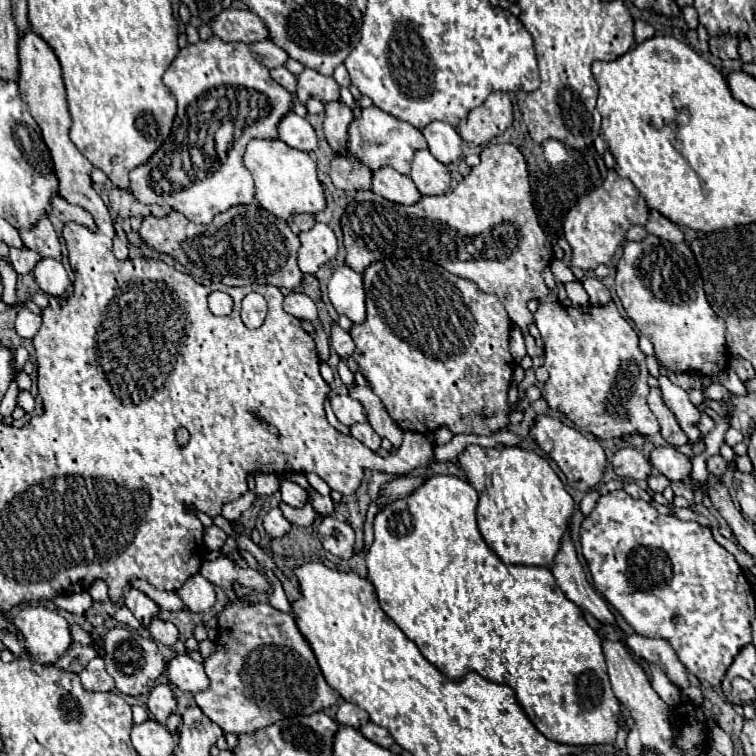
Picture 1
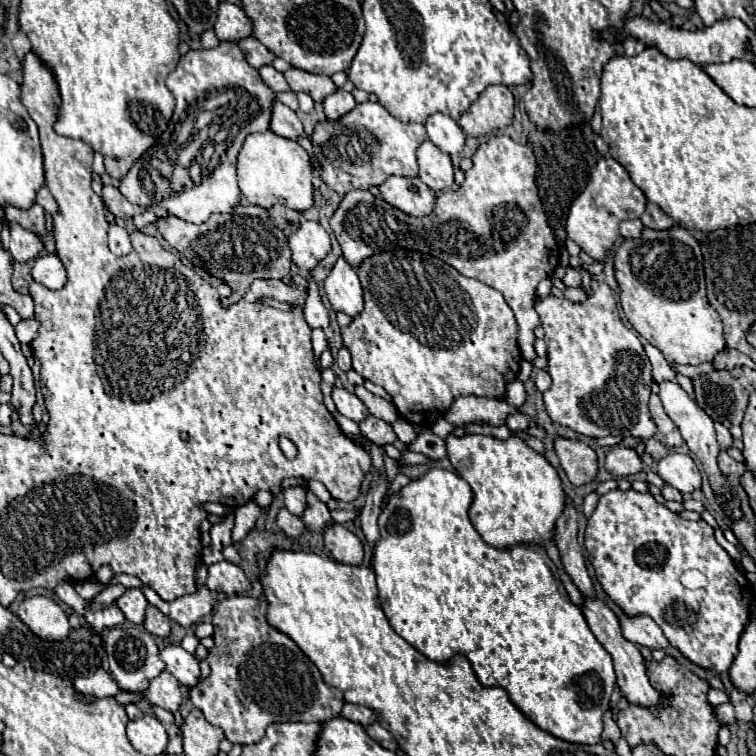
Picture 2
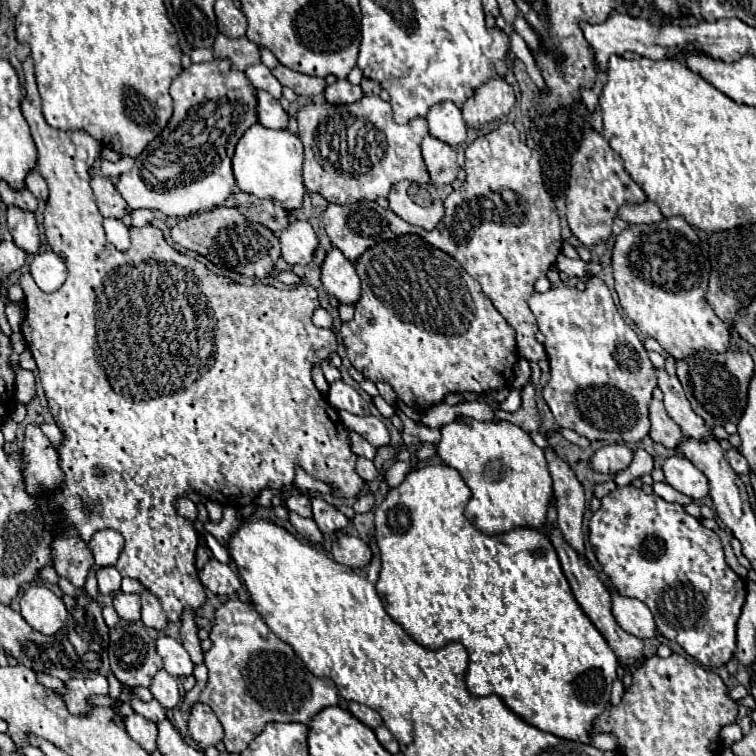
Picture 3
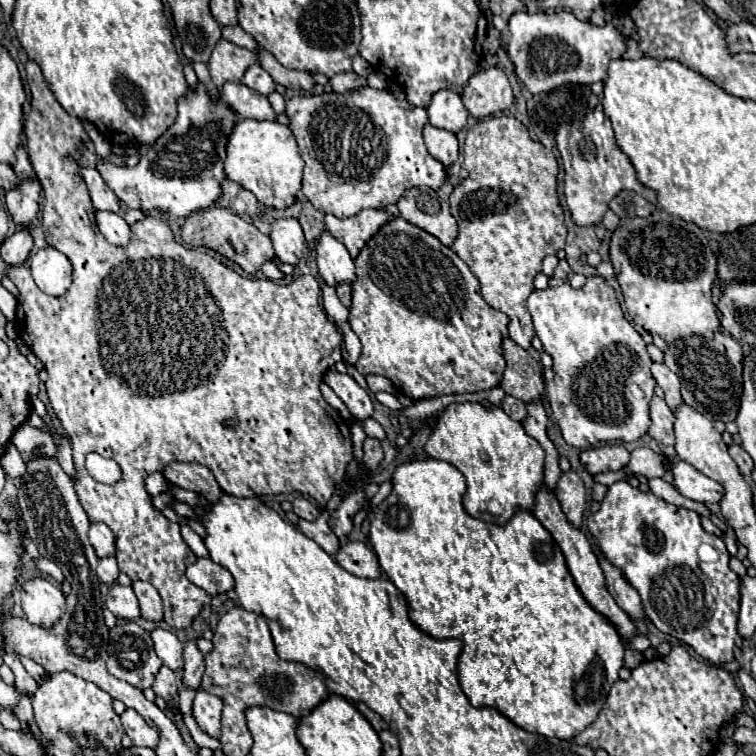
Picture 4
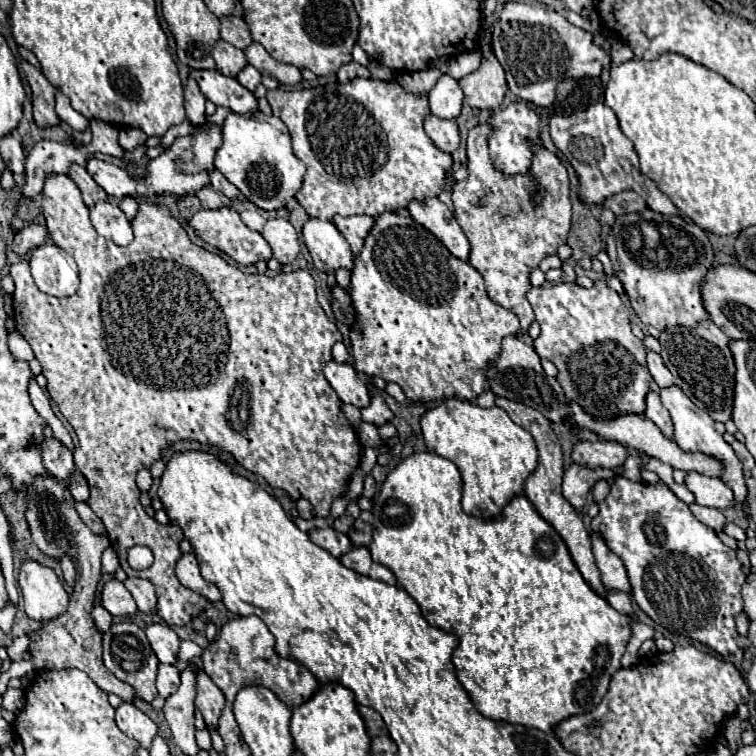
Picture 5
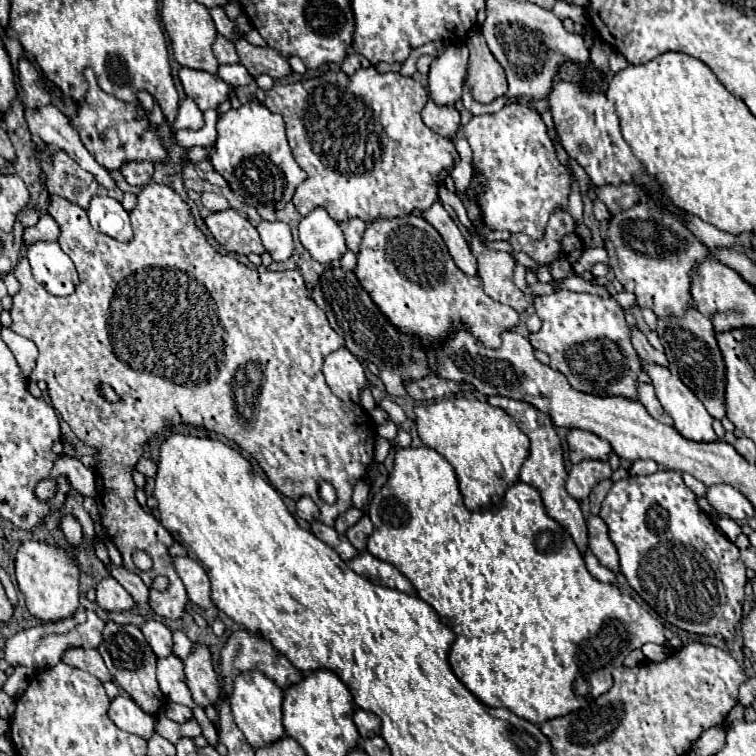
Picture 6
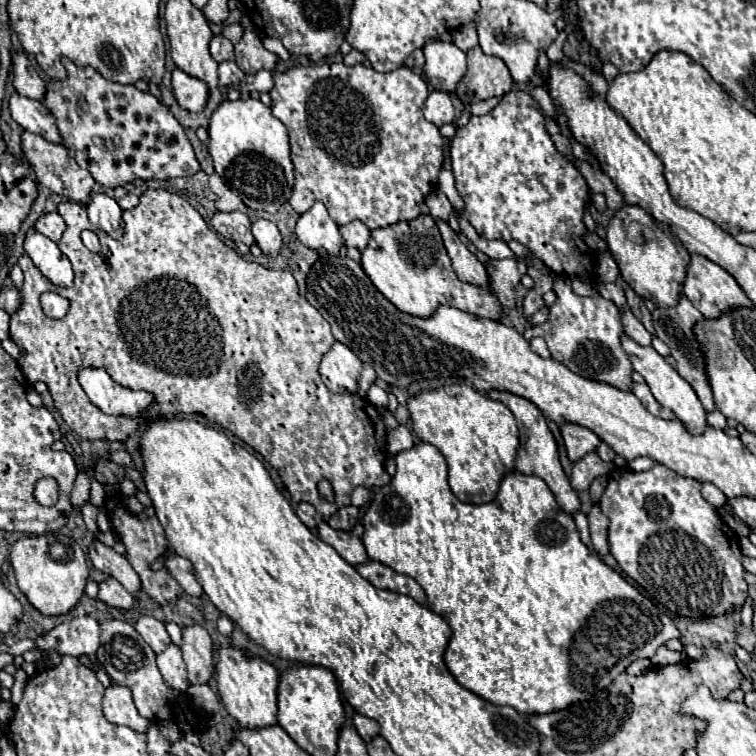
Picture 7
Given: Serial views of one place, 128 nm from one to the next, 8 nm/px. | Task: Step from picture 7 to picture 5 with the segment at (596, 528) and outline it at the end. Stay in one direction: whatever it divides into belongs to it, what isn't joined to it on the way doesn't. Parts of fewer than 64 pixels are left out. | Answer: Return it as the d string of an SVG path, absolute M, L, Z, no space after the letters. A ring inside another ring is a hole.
M592 532L590 540L592 540L596 566L598 566L600 574L602 574L602 584L606 588L616 588L616 590L630 592L630 582L628 582L626 568L624 568L622 560L606 546L604 538L598 532Z

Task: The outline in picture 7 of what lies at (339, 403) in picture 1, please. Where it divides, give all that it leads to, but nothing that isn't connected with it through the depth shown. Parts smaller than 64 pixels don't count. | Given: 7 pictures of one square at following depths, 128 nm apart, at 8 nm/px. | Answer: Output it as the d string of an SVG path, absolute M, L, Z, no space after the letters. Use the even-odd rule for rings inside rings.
M334 342L320 362L322 382L332 392L356 392L360 370L360 358L342 342Z

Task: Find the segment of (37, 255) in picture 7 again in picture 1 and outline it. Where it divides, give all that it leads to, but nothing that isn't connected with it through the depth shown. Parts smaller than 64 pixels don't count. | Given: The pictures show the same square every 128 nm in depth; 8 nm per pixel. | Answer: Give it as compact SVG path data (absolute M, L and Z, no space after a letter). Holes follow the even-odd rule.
M42 258L34 268L34 278L40 290L46 294L62 296L70 288L70 278L64 264L54 258Z

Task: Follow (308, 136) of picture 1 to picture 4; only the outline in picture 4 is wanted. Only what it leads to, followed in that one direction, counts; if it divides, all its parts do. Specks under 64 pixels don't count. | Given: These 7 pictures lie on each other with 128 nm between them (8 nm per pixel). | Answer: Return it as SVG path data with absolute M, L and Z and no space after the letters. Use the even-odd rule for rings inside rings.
M226 82L220 88L220 100L242 118L252 120L274 120L276 114L268 104L266 96L244 86L242 82Z

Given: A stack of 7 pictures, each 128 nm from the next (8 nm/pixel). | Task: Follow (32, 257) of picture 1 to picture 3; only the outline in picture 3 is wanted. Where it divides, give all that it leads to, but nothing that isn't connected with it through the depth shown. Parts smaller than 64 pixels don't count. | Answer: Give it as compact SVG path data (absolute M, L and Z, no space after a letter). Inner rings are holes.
M16 206L8 208L6 214L8 220L8 228L10 234L14 238L14 242L24 248L28 254L36 254L38 246L40 246L40 238L38 238L38 228L36 228L36 218L30 210L22 210Z

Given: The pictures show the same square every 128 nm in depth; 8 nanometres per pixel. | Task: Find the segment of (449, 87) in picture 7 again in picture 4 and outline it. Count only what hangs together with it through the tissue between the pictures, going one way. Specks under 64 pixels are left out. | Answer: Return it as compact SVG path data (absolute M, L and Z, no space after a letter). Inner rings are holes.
M442 88L432 96L432 102L428 106L428 116L432 126L438 126L450 132L458 132L460 128L466 126L466 120L468 120L468 112L460 96L450 88Z

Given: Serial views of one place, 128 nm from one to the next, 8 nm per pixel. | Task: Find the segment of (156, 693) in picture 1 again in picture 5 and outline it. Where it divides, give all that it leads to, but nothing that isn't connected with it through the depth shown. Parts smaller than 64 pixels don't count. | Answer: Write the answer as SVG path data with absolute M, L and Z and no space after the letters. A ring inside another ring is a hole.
M160 664L158 666L158 678L156 678L156 688L162 698L168 698L174 694L180 686L180 670L176 664Z

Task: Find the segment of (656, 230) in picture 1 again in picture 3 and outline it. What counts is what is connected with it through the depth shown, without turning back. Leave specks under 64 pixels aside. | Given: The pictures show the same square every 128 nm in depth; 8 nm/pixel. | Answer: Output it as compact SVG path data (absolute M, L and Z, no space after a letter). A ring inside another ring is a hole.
M646 200L646 202L642 202L642 204L630 204L630 202L628 202L628 204L620 206L618 218L626 220L628 224L656 224L656 222L660 222L664 216L662 216L660 208L658 208L654 202Z

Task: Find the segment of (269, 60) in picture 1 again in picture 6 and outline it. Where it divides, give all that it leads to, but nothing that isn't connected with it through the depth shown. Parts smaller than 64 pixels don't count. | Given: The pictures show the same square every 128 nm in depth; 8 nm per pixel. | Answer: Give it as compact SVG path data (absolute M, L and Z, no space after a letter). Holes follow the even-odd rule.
M218 34L212 48L214 48L214 56L220 64L236 64L238 62L238 54L236 54L236 48L234 48L232 40Z

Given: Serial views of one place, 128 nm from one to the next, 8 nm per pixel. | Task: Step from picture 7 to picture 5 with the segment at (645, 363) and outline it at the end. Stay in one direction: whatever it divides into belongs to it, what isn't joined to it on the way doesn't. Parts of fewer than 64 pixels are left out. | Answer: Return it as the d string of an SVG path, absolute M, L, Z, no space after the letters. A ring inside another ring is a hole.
M668 386L668 388L662 388L660 390L660 398L662 398L662 404L664 408L670 412L672 416L672 422L674 422L674 440L676 444L682 448L682 450L688 450L688 452L704 452L708 456L714 456L716 460L720 460L724 464L724 474L722 474L722 480L734 490L734 496L736 500L744 506L746 506L746 484L744 484L744 476L742 476L742 464L740 460L736 460L736 454L732 452L732 446L714 430L714 420L710 418L708 412L700 410L678 386Z

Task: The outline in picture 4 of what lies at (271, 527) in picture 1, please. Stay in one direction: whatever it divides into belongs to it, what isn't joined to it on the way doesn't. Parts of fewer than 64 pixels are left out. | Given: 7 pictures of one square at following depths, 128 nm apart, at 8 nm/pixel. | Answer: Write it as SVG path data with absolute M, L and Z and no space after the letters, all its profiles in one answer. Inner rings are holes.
M338 492L332 496L332 500L330 500L330 504L322 510L322 514L318 516L318 520L314 520L314 522L308 522L308 520L300 520L298 524L300 524L300 530L308 536L308 538L312 538L324 552L328 552L330 556L336 556L336 552L338 552L338 548L340 548L340 542L338 542L338 538L336 538L336 534L332 532L332 528L330 528L330 514L340 506L340 502L344 500L344 496L340 496Z

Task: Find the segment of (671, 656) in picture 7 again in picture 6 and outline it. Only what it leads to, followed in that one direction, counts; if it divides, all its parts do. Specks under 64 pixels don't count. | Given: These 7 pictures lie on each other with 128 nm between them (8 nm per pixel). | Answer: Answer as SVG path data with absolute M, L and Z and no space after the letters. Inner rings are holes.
M644 646L641 650L644 652L644 656L648 660L652 660L652 662L662 662L662 660L666 660L670 656L666 646Z

